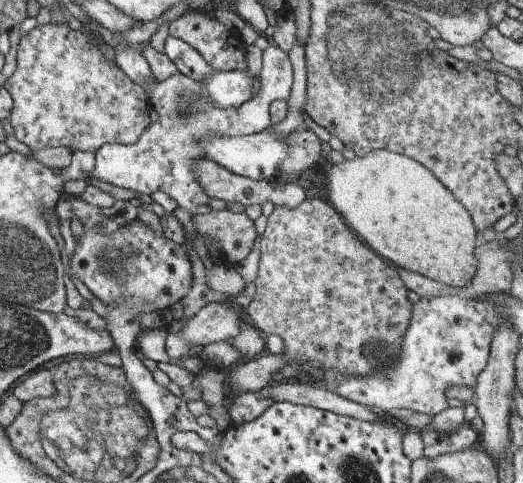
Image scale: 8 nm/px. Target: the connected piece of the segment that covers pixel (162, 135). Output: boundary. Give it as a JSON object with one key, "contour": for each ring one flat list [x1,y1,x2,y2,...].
{"contour":[[271,41,270,47,263,51,263,65,259,77,261,78,260,92,253,99,245,102,236,109,218,109,209,101,208,93,200,82,193,81,183,74,172,75,164,82,156,85,146,84,144,89,150,93,152,99,148,99,150,108,159,114,160,119,152,122,142,133,139,141,134,144,108,143,102,145,96,154,96,163,90,178,104,181,120,188,125,188,136,193,146,194,151,197,154,193,162,191,172,197,179,207,190,211,192,216,205,215,212,210,208,205,210,197,202,191,198,183,198,175,194,171,194,165,198,159,204,158,204,149,199,146,199,140,204,135,230,135,230,137,248,136,264,132,273,124,269,113,270,105,275,100,288,99,293,85,293,71,287,53]]}

